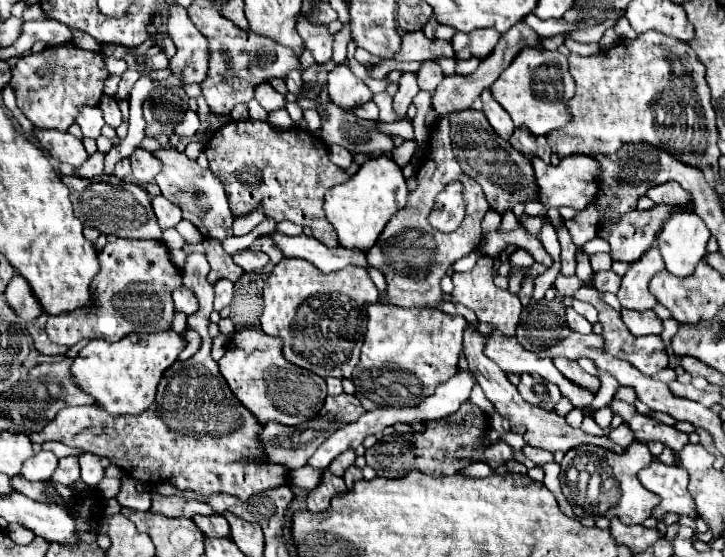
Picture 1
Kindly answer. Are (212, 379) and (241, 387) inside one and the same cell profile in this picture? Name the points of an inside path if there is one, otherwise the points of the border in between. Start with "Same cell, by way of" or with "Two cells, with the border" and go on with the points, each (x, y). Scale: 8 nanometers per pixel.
Two cells, with the border (218, 362), (220, 373), (226, 379), (227, 386), (230, 386), (235, 398), (238, 398), (239, 402), (242, 402), (242, 405), (245, 407)

